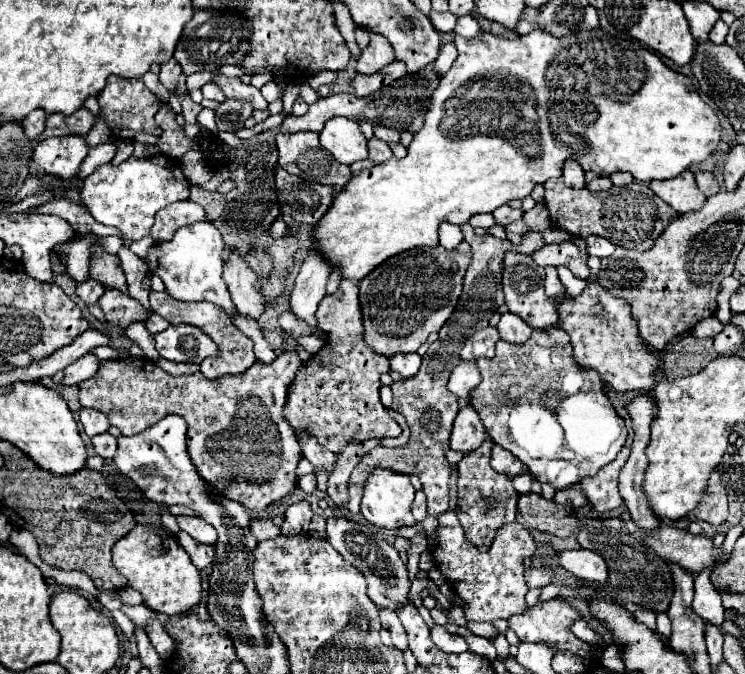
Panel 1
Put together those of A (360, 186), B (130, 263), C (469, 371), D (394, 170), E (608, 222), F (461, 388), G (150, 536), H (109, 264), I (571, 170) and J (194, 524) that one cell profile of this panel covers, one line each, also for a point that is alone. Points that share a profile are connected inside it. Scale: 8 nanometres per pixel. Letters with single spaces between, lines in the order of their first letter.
A D
B
C F
E
G
H
I
J

